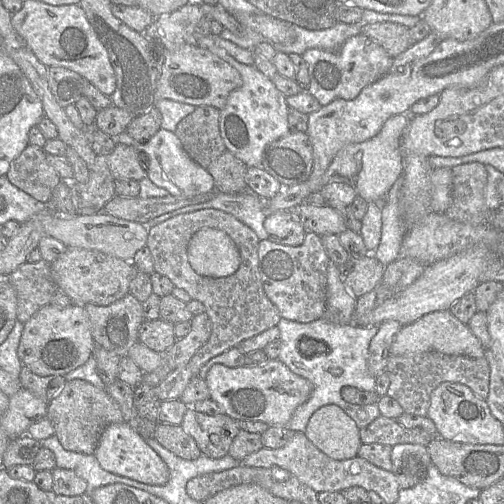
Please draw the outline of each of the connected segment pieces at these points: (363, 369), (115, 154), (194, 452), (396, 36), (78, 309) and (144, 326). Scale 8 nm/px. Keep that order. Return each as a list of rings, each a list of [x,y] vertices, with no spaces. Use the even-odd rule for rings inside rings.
[[[327,316],[309,323],[301,323],[281,318],[277,324],[280,330],[279,340],[281,351],[277,359],[282,361],[294,373],[309,380],[313,389],[309,399],[301,404],[285,425],[295,432],[305,432],[306,426],[315,411],[327,404],[335,404],[343,409],[356,423],[359,429],[369,425],[381,414],[377,404],[357,405],[346,402],[342,397],[342,389],[346,386],[356,387],[360,390],[374,392],[376,379],[369,372],[367,366],[367,353],[371,339],[377,333],[378,326],[362,327],[355,324],[339,324]],[[307,339],[305,348],[312,348],[310,344],[317,345],[319,352],[306,356],[300,350],[300,343]],[[359,411],[365,411],[367,418],[361,420]]]
[[[116,144],[114,150],[108,155],[108,164],[115,180],[134,179],[140,181],[147,177],[144,157],[134,146]]]
[[[158,423],[154,438],[163,447],[183,459],[195,460],[202,454],[196,441],[181,425]]]
[[[394,22],[364,24],[361,34],[377,42],[393,58],[413,44],[409,36],[409,28]]]
[[[47,304],[24,323],[17,354],[22,365],[39,376],[64,376],[83,365],[95,347],[89,315],[83,306]]]
[[[161,318],[144,320],[139,328],[138,341],[160,354],[165,354],[176,340],[174,324]]]

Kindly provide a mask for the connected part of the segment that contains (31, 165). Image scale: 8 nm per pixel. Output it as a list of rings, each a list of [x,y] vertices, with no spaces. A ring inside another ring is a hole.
[[[28,144],[11,162],[6,174],[14,186],[44,203],[51,200],[53,189],[61,181],[56,170],[47,162],[46,156],[43,148]]]

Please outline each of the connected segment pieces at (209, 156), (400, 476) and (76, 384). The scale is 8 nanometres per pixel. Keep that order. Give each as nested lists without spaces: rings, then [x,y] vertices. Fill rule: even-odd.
[[[214,106],[196,107],[174,133],[190,158],[205,169],[226,151],[220,134],[220,110]]]
[[[396,444],[392,446],[393,472],[400,489],[411,488],[423,482],[431,462],[426,446],[421,444]]]
[[[75,379],[66,381],[62,389],[48,403],[46,416],[65,450],[93,454],[103,430],[110,424],[124,422],[118,404],[108,394],[88,381]]]

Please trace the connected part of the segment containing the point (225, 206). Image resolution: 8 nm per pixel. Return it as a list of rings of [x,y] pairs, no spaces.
[[[248,189],[237,194],[215,192],[206,202],[185,206],[162,214],[143,225],[149,229],[174,216],[203,209],[216,209],[227,212],[254,230],[260,240],[268,238],[264,227],[264,220],[268,214],[266,202]]]

